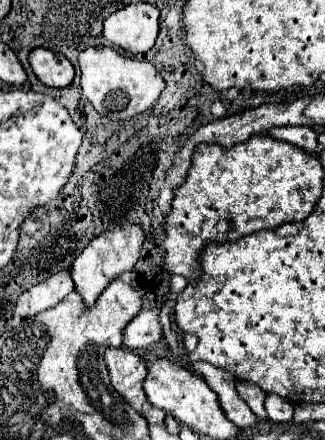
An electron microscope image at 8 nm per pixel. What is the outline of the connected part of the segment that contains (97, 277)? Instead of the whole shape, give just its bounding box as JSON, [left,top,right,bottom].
[71,225,145,307]

